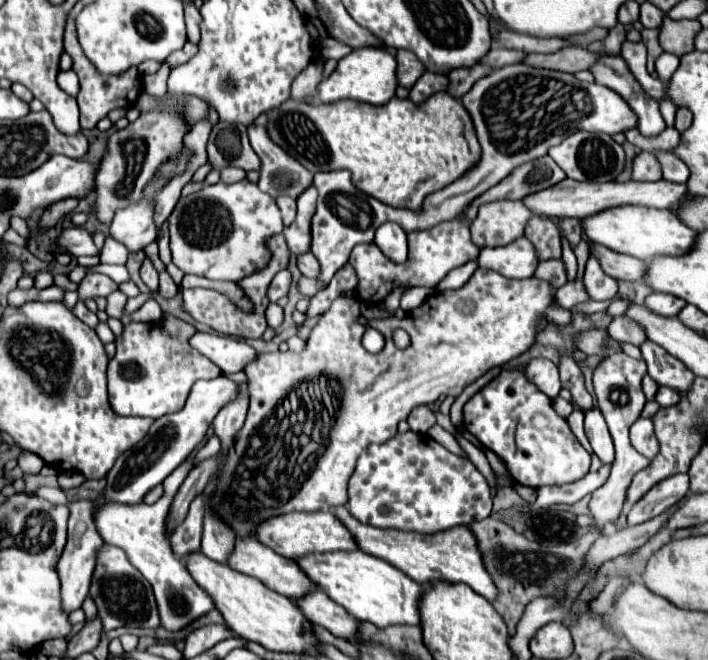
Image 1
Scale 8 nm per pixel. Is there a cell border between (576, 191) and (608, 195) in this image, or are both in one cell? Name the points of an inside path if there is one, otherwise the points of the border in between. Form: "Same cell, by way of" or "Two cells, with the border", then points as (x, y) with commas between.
Same cell, by way of (592, 195)

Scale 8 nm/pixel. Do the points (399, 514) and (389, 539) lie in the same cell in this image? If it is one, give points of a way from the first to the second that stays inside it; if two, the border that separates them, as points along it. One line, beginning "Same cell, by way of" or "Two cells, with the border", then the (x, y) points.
Two cells, with the border (346, 505), (349, 512), (362, 523), (379, 528), (394, 528), (404, 531), (422, 532), (423, 534), (436, 534), (455, 526), (468, 527)

